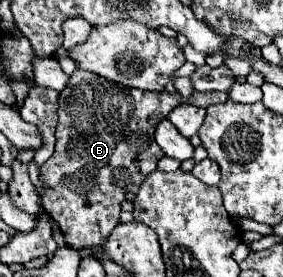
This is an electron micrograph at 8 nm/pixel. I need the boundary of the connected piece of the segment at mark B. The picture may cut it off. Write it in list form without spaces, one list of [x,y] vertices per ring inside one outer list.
[[[74,70],[66,88],[60,92],[60,108],[58,108],[58,126],[56,126],[56,150],[50,160],[40,168],[42,180],[42,208],[50,214],[50,218],[60,226],[66,238],[66,246],[80,248],[98,248],[112,228],[120,222],[120,206],[124,200],[132,200],[138,192],[138,186],[144,178],[156,170],[158,160],[164,156],[160,146],[154,140],[154,128],[158,120],[166,118],[168,112],[184,102],[194,106],[208,108],[212,104],[222,104],[228,100],[226,92],[194,92],[190,100],[184,100],[180,94],[168,92],[142,92],[138,88],[118,86],[106,78],[100,78],[88,70]]]

